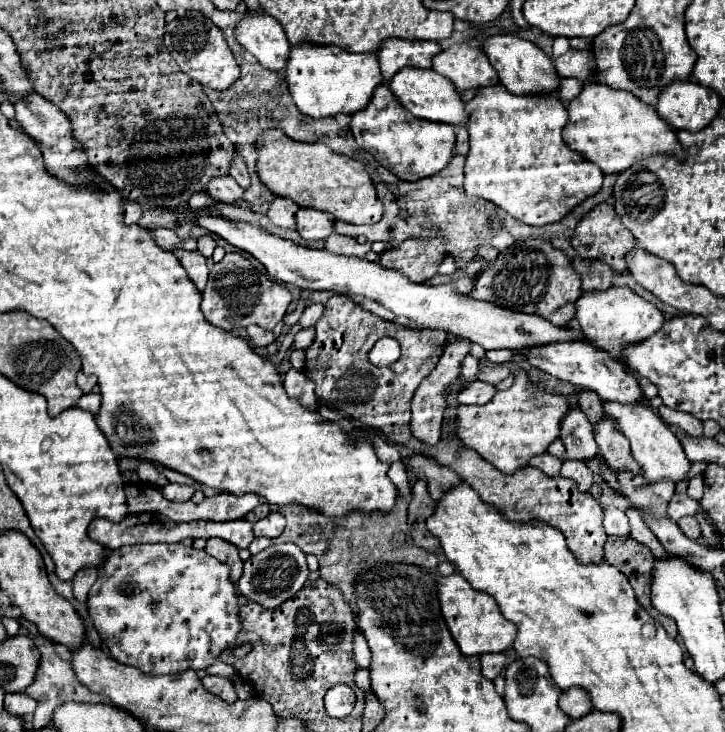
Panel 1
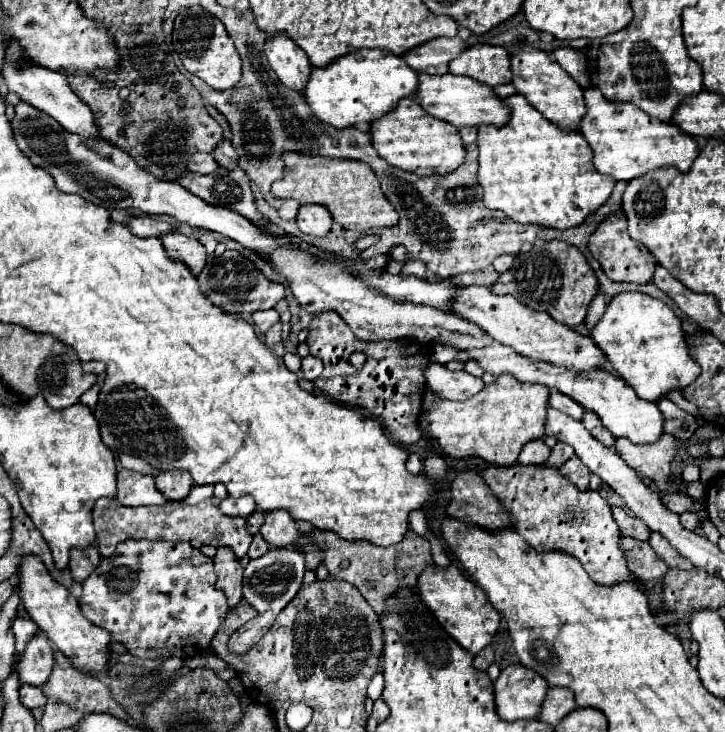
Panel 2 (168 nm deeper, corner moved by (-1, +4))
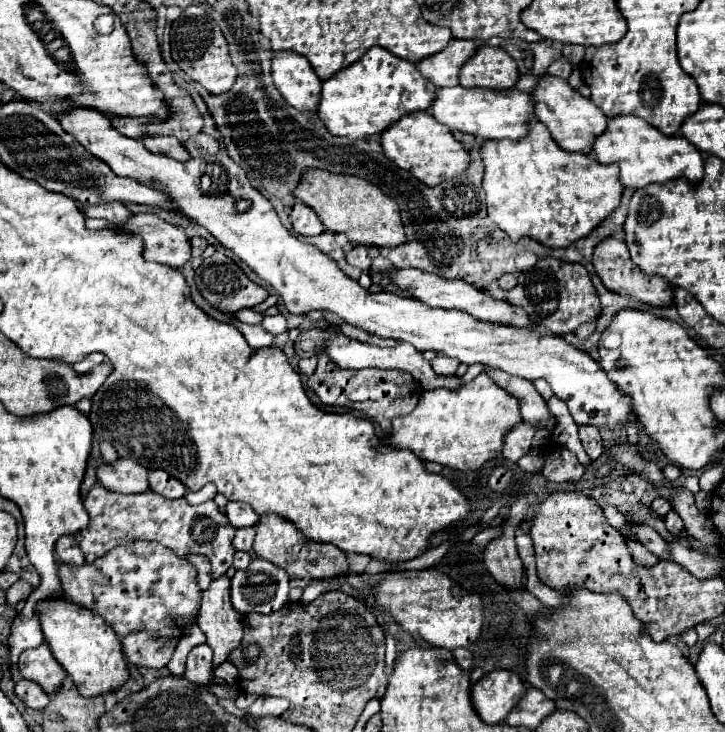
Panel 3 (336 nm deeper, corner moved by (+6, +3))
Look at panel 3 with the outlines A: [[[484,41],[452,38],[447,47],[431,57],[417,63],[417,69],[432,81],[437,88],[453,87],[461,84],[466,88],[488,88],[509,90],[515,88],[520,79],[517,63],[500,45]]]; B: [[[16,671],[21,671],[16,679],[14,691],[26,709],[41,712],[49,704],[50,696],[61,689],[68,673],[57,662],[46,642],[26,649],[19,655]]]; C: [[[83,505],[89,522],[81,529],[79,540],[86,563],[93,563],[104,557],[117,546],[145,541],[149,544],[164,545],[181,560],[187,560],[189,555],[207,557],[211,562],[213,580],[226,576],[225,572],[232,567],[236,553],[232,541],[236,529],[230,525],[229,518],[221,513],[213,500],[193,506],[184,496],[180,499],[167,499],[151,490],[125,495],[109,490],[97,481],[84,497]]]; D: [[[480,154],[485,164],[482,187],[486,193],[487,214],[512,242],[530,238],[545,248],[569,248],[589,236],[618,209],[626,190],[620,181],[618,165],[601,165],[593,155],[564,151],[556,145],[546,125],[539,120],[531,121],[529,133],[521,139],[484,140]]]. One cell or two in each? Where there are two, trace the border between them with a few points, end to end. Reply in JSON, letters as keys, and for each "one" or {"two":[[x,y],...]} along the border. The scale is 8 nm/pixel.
{"A":{"two":[[484,43],[460,69],[458,74],[460,83]]},"B":{"two":[[19,677],[34,680],[50,695]]},"C":"one","D":"one"}

